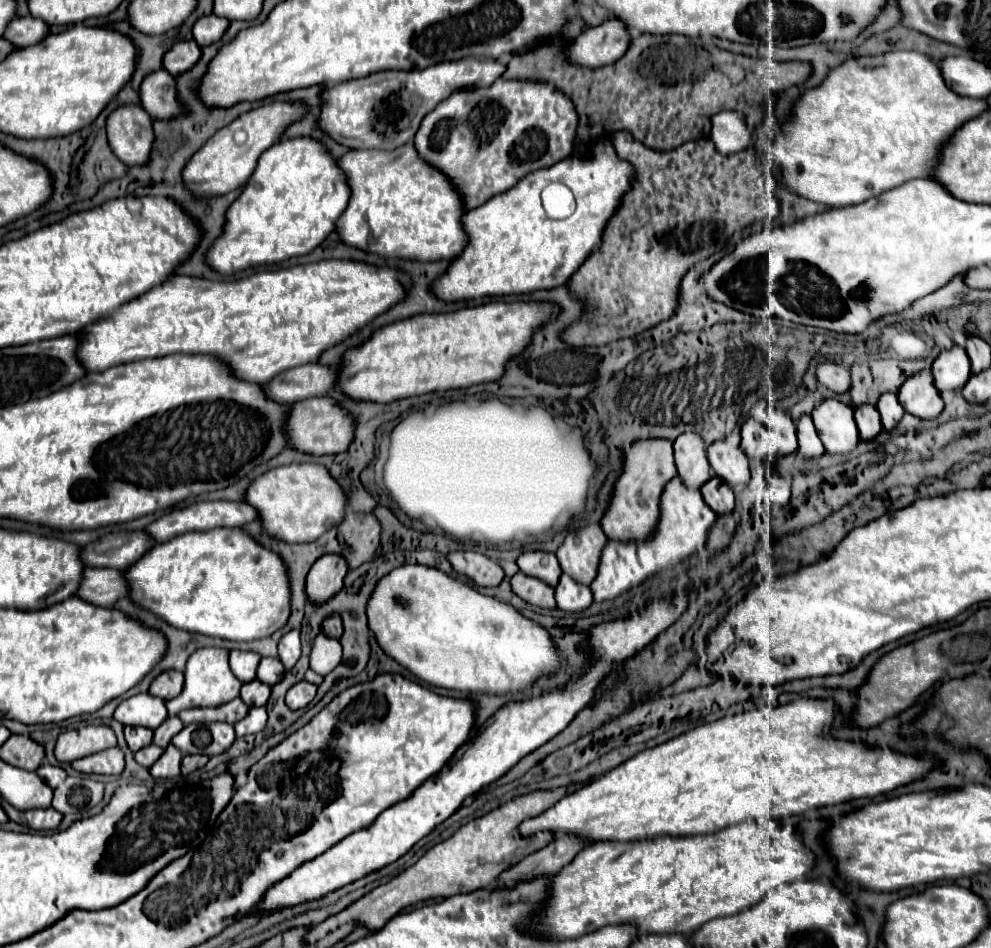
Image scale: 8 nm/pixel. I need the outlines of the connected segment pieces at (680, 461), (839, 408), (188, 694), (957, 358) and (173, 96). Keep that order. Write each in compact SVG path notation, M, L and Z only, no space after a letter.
M684 433L674 441L678 477L688 489L700 489L712 473L706 459L706 445L696 433Z
M824 399L814 411L812 421L820 435L820 441L830 455L844 455L856 449L860 443L854 409L836 399Z
M204 647L198 649L190 655L188 663L186 663L186 671L184 671L184 691L170 699L166 703L168 707L168 715L178 715L184 709L190 707L216 707L216 705L224 705L232 699L238 697L242 683L234 677L234 673L228 667L228 651L220 649L220 647Z
M954 345L952 349L942 351L932 365L932 375L940 393L952 393L964 387L964 383L970 379L970 361L964 347Z
M164 69L142 81L140 99L152 119L172 119L172 115L180 115L180 111L184 111L184 103L178 103L176 79Z

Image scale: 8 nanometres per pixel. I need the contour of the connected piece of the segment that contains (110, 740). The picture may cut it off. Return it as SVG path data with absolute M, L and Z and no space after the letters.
M86 725L58 737L56 757L58 761L74 761L108 747L116 747L114 731L108 725Z

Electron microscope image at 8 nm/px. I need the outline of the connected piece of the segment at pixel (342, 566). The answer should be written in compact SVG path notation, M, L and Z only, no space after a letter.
M340 555L320 557L308 573L308 581L306 581L308 599L316 599L316 603L324 603L332 599L342 589L342 579L346 571L348 571L346 561Z

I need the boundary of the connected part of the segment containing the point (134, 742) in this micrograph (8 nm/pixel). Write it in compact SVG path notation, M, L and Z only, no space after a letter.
M124 727L124 735L126 735L128 747L136 753L136 751L140 751L142 747L146 747L146 745L152 743L154 731L148 729L148 727Z

